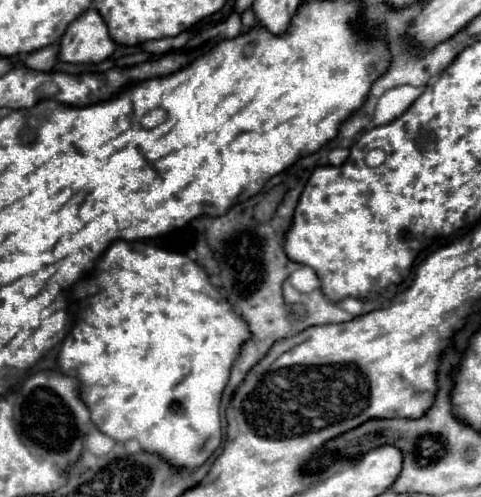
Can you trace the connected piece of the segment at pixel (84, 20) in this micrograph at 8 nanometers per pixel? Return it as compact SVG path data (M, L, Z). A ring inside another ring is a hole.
M96 9L80 15L60 41L58 61L64 63L102 63L116 49L108 35L108 27Z

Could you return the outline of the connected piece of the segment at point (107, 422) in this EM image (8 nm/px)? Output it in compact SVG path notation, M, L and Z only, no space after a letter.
M116 241L116 245L110 245L108 253L104 253L104 257L98 261L96 271L92 277L86 277L80 285L76 285L76 289L72 291L74 299L82 299L80 307L78 307L78 317L76 317L76 325L70 331L70 335L64 339L60 355L58 355L58 365L62 373L68 375L76 375L80 379L82 385L82 399L86 401L90 415L92 415L92 423L108 437L112 437L118 443L126 443L130 439L136 439L142 447L142 451L152 453L162 457L164 461L168 461L168 465L172 465L174 469L188 469L188 471L196 471L200 467L200 455L206 449L216 449L222 441L222 423L220 423L220 399L222 399L222 391L230 379L230 371L234 361L240 357L242 345L246 341L252 339L252 333L248 329L248 323L244 321L244 317L232 307L232 303L218 291L216 285L212 285L206 269L202 265L198 265L196 261L188 259L188 255L184 253L172 253L172 251L164 251L158 249L154 245L146 245L142 241Z

